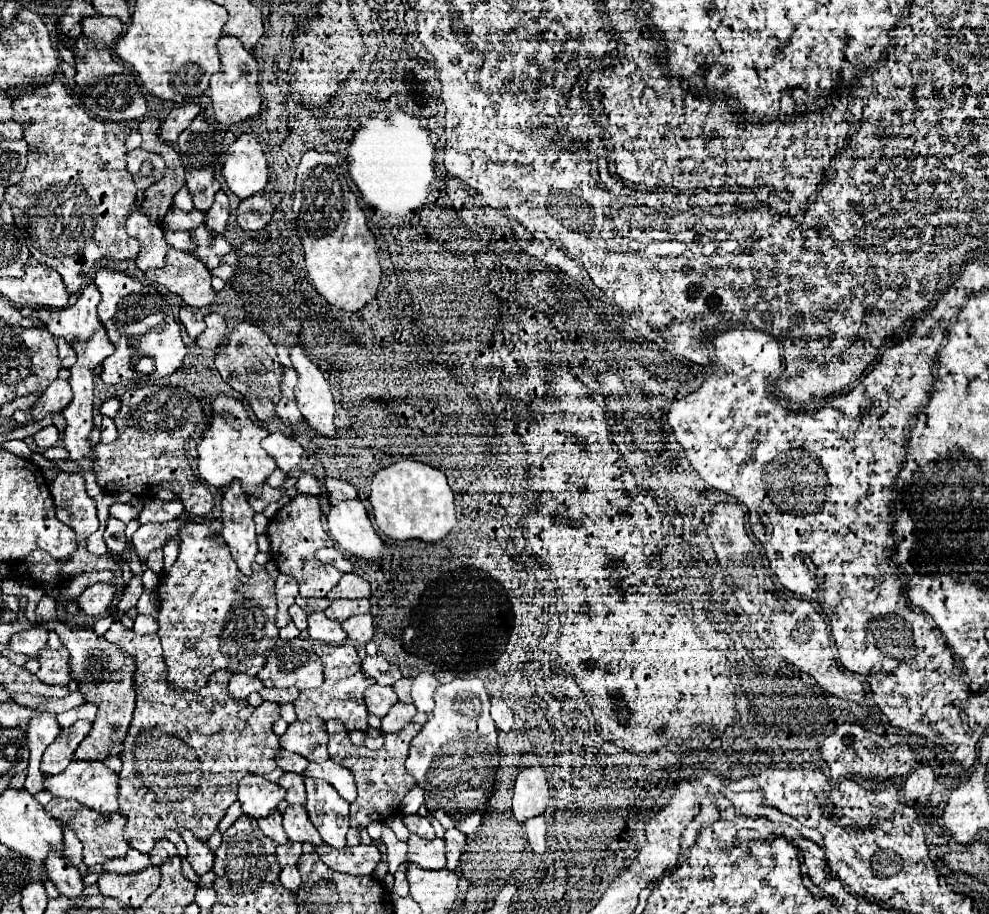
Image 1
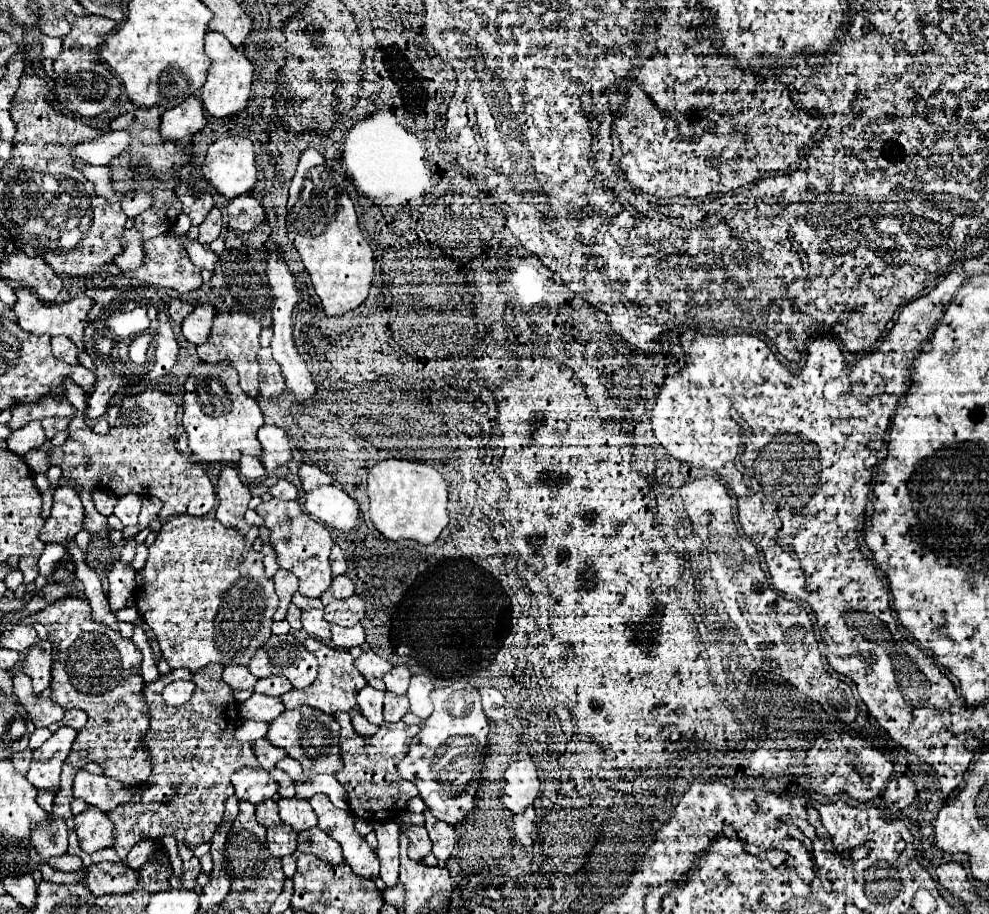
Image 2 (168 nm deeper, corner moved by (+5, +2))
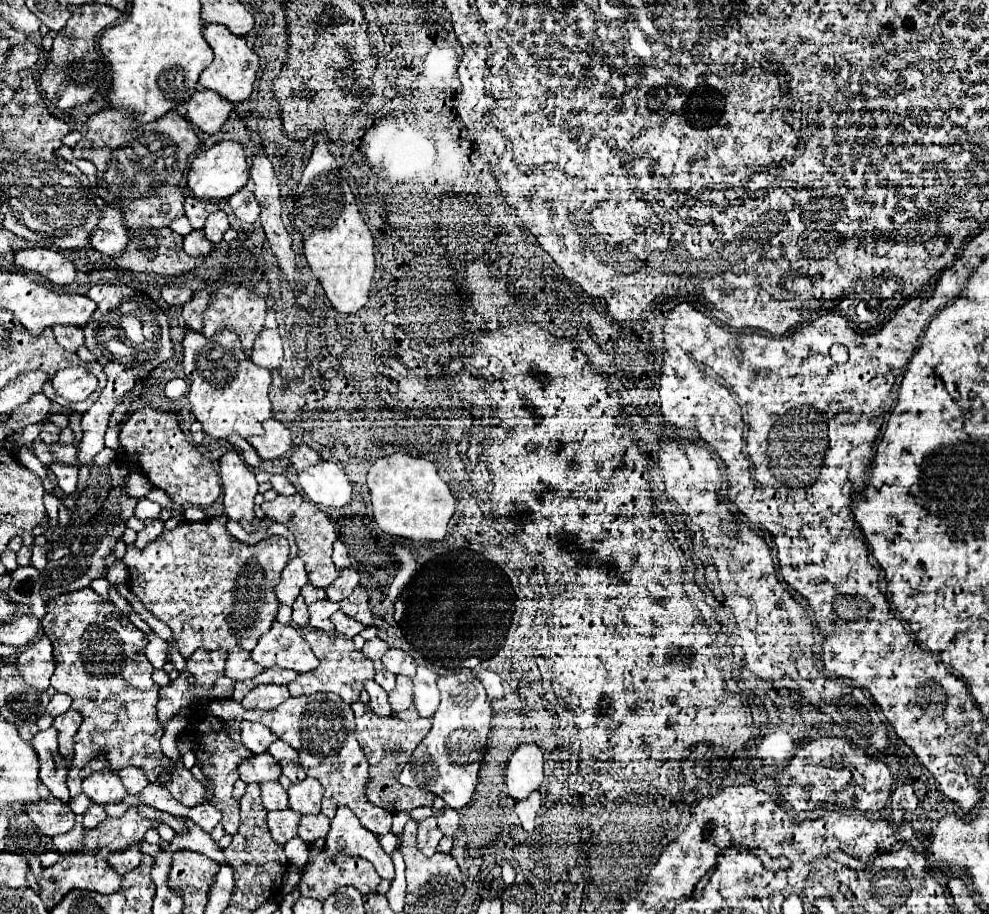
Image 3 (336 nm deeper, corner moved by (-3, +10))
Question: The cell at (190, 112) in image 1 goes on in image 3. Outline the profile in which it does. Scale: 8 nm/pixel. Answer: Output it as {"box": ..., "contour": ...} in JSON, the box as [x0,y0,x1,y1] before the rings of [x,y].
{"box":[185,89,233,135],"contour":[[[199,89],[193,93],[193,97],[187,103],[185,119],[191,125],[195,125],[199,131],[213,135],[225,123],[231,109],[233,105],[227,99],[223,99],[221,95],[209,89]]]}

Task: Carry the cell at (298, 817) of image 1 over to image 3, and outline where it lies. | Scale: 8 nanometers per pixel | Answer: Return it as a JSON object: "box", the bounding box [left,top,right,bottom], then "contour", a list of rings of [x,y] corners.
{"box":[287,777,323,815],"contour":[[[307,777],[305,781],[291,785],[287,789],[289,793],[289,807],[301,815],[315,815],[321,813],[321,799],[323,799],[323,787],[317,779]]]}

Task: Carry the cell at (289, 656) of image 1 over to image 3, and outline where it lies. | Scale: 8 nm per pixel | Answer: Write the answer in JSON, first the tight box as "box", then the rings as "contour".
{"box":[251,621,319,673],"contour":[[[273,621],[273,627],[259,637],[251,657],[265,669],[281,667],[297,673],[309,673],[319,665],[305,637],[295,627],[281,625],[279,621]]]}

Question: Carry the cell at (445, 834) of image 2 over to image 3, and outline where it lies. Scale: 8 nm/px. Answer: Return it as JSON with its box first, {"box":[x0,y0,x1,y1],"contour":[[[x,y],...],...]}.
{"box":[433,797,459,835],"contour":[[[435,797],[433,801],[433,817],[437,819],[437,825],[441,831],[445,831],[445,835],[455,835],[459,829],[459,813],[455,809],[451,809],[449,805],[445,805],[445,801],[441,801],[441,797]]]}

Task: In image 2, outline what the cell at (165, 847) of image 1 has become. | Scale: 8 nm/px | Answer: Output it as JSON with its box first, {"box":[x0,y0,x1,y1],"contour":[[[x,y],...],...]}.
{"box":[125,841,161,869],"contour":[[[139,841],[127,855],[125,859],[125,865],[131,867],[131,869],[139,869],[161,845],[159,843],[153,843],[153,841]]]}

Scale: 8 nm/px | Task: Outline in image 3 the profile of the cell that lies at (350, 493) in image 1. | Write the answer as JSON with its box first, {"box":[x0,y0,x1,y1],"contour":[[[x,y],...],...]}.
{"box":[291,445,323,471],"contour":[[[299,445],[299,447],[295,447],[293,453],[291,453],[291,463],[293,463],[293,467],[295,467],[297,471],[307,469],[309,465],[317,465],[317,463],[321,463],[321,461],[323,461],[321,455],[319,455],[315,449],[307,447],[307,445]]]}

